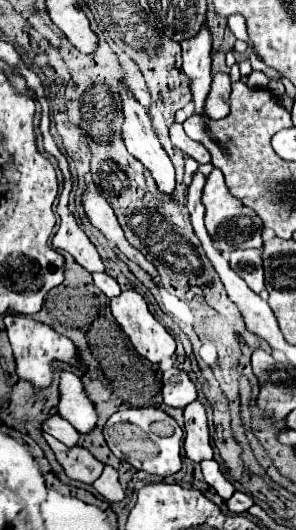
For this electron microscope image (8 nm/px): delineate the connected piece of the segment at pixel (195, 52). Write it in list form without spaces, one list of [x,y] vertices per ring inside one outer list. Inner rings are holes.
[[[207,24],[193,36],[181,42],[183,48],[183,70],[191,80],[191,92],[195,102],[195,112],[203,112],[205,96],[209,94],[211,86],[211,32]]]

